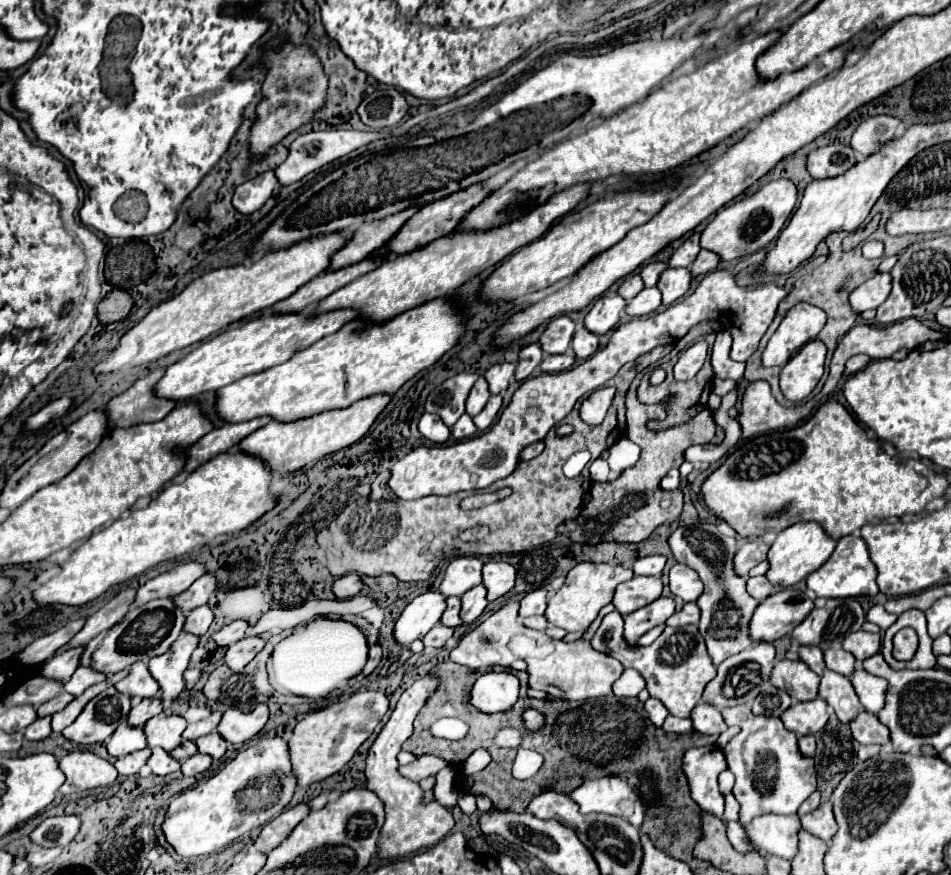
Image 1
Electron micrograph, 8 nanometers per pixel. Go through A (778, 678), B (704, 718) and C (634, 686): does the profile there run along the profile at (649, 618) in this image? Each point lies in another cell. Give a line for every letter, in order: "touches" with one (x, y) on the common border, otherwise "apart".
A: apart
B: apart
C: apart

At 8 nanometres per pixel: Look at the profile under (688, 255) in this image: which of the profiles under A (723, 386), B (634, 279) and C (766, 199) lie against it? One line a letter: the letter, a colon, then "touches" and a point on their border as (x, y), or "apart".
A: apart
B: apart
C: touches (699, 241)

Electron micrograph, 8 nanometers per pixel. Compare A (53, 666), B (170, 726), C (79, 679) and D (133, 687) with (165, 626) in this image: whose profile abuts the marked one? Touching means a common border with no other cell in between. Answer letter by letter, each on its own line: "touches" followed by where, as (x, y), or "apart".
A: touches (81, 655)
B: apart
C: touches (94, 669)
D: touches (137, 661)

